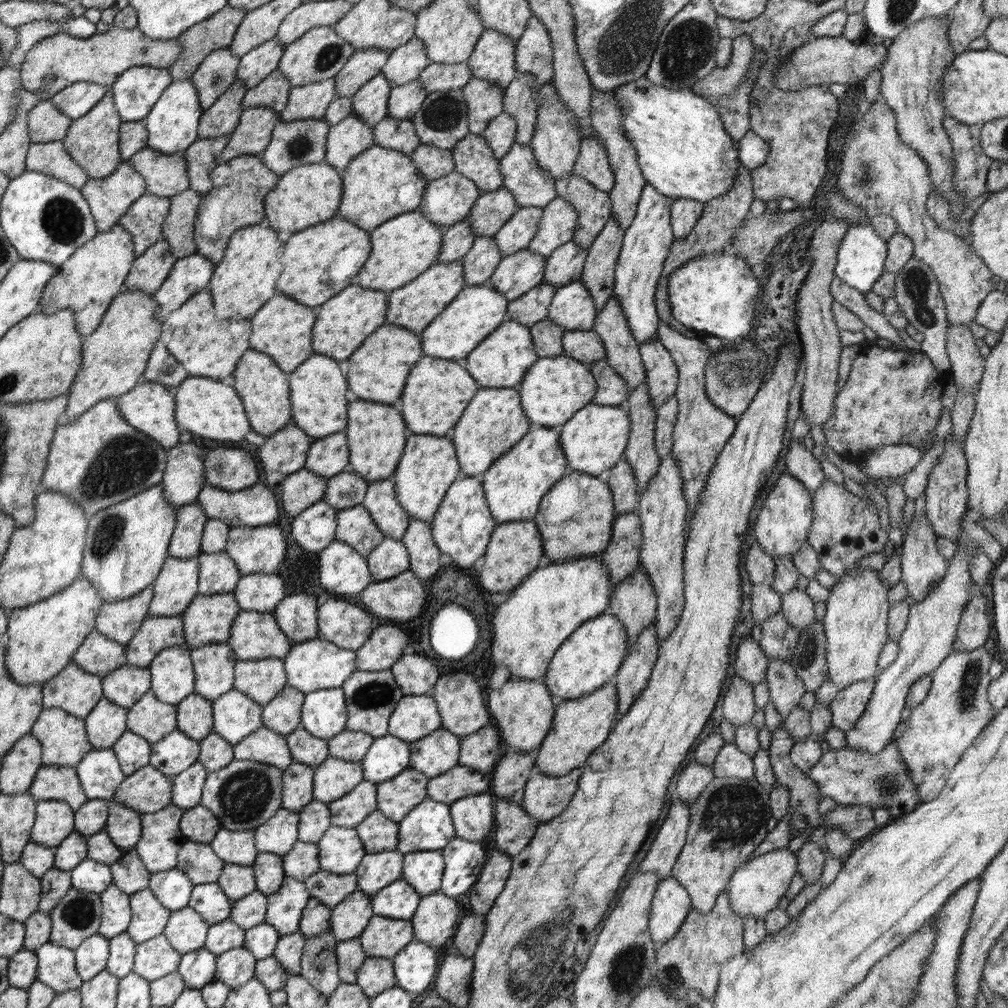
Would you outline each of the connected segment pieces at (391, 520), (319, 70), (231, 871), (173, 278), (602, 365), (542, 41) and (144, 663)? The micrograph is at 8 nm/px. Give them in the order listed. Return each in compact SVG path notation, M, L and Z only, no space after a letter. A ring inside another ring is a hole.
M388 478L369 483L368 490L366 491L361 505L370 513L372 520L374 520L376 526L382 531L385 538L401 540L412 516L399 505L395 493L394 481Z
M315 26L283 50L278 71L290 81L292 87L304 86L327 79L335 79L346 61L356 52L355 48L340 38L332 26Z
M226 863L217 883L232 901L240 900L257 889L253 867L241 864Z
M197 252L178 259L166 280L153 293L153 299L159 304L155 318L165 319L173 310L178 310L193 294L207 289L215 265Z
M606 359L591 363L589 369L597 384L596 394L591 402L602 406L624 406L630 394L629 388Z
M532 14L526 30L515 42L515 64L518 73L534 75L536 84L553 79L553 48L548 29Z
M148 616L134 637L126 644L127 664L146 668L152 659L165 648L178 645L186 647L184 619L174 617Z

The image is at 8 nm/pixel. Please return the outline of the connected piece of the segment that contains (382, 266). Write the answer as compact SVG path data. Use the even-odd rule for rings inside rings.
M411 211L383 222L369 232L371 251L359 270L355 283L362 288L390 293L414 280L430 265L434 265L440 250L444 228L430 222L420 211Z

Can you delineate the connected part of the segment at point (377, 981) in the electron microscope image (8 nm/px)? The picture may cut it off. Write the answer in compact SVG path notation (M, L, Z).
M367 956L366 960L357 972L357 985L363 990L363 993L370 999L373 999L383 990L392 988L395 984L395 972L393 962L390 958L382 958L378 956Z

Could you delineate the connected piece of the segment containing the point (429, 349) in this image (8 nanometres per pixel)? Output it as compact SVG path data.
M488 284L465 285L452 302L418 334L423 354L463 362L487 334L492 333L506 320L509 302L501 292Z

